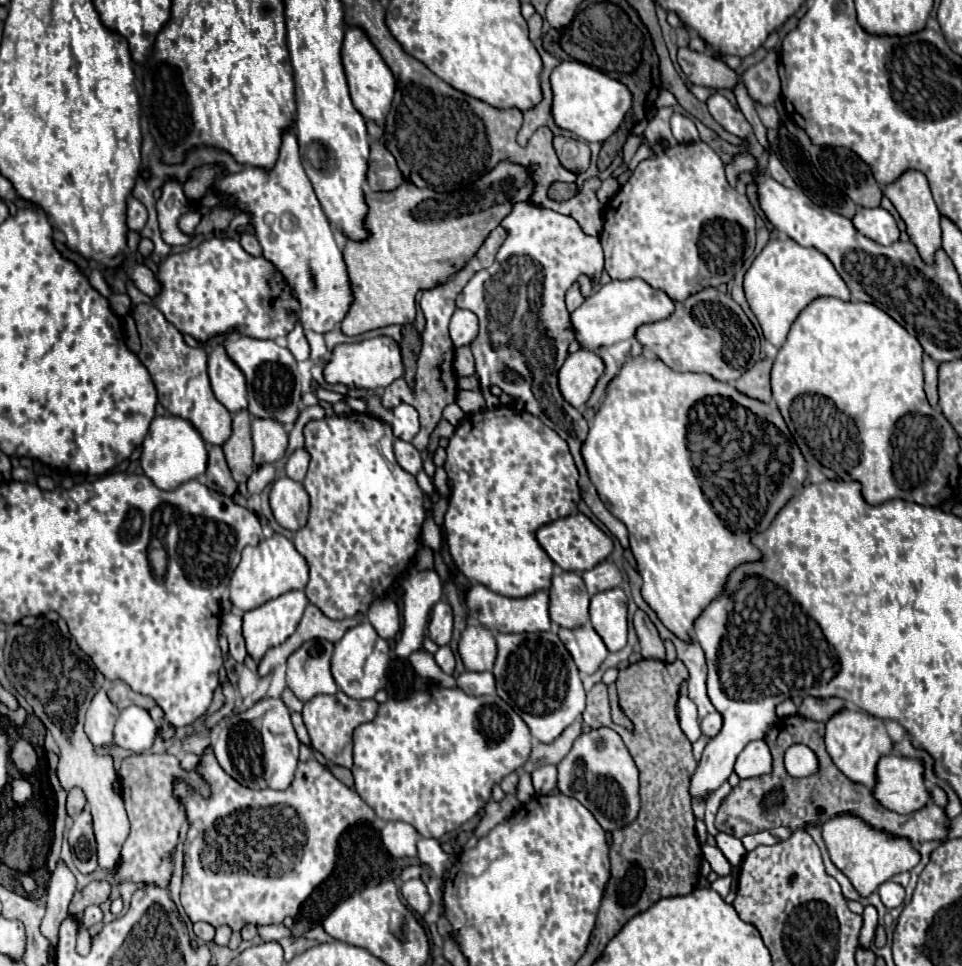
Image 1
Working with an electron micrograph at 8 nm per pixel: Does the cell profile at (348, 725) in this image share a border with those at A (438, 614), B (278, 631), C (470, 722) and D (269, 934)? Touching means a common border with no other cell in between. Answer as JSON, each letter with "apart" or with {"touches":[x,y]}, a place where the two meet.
{"A":"apart","B":"apart","C":{"touches":[355,729]},"D":"apart"}

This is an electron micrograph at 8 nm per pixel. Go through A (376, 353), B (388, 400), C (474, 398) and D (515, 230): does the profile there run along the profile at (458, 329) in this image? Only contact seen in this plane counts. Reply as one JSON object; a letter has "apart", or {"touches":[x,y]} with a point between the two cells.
{"A":"apart","B":{"touches":[449,329]},"C":"apart","D":{"touches":[477,320]}}

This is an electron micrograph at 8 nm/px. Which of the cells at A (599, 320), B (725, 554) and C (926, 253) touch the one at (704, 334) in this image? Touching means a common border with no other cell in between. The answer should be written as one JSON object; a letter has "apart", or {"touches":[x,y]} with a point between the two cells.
{"A":{"touches":[658,320]},"B":{"touches":[686,371]},"C":"apart"}

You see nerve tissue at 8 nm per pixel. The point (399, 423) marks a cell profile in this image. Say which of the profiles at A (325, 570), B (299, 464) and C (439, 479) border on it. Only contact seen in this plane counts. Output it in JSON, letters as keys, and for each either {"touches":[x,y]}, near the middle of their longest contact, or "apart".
{"A":{"touches":[391,429]},"B":"apart","C":"apart"}

